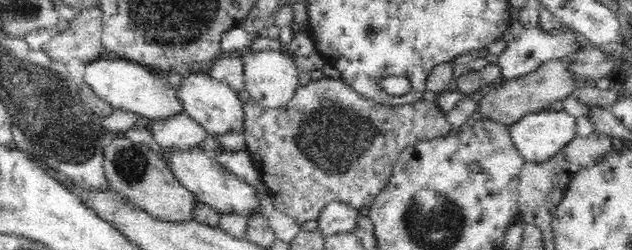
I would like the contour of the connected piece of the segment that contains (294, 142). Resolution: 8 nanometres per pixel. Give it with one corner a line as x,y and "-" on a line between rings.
324,77
322,80
310,81
306,86
299,86
292,100
284,107
280,108
265,108
261,104
251,98
244,103
245,127
243,135
247,144
247,150
253,156
257,165
263,184
267,186
267,191
272,197
272,204
282,212
291,216
296,222
308,222
308,220
318,220
320,213
330,202
342,202
356,210
372,206
374,199
382,192
383,188
391,179
393,168
396,160
403,151
403,148
422,140
432,140
434,138
446,136
452,130
456,130
451,122
446,118
445,113
439,108
436,101
424,101
420,99
414,104
405,104
402,106
390,106
377,103
375,100
370,100
365,96
360,96
352,87
344,83
342,80
333,80
329,77

